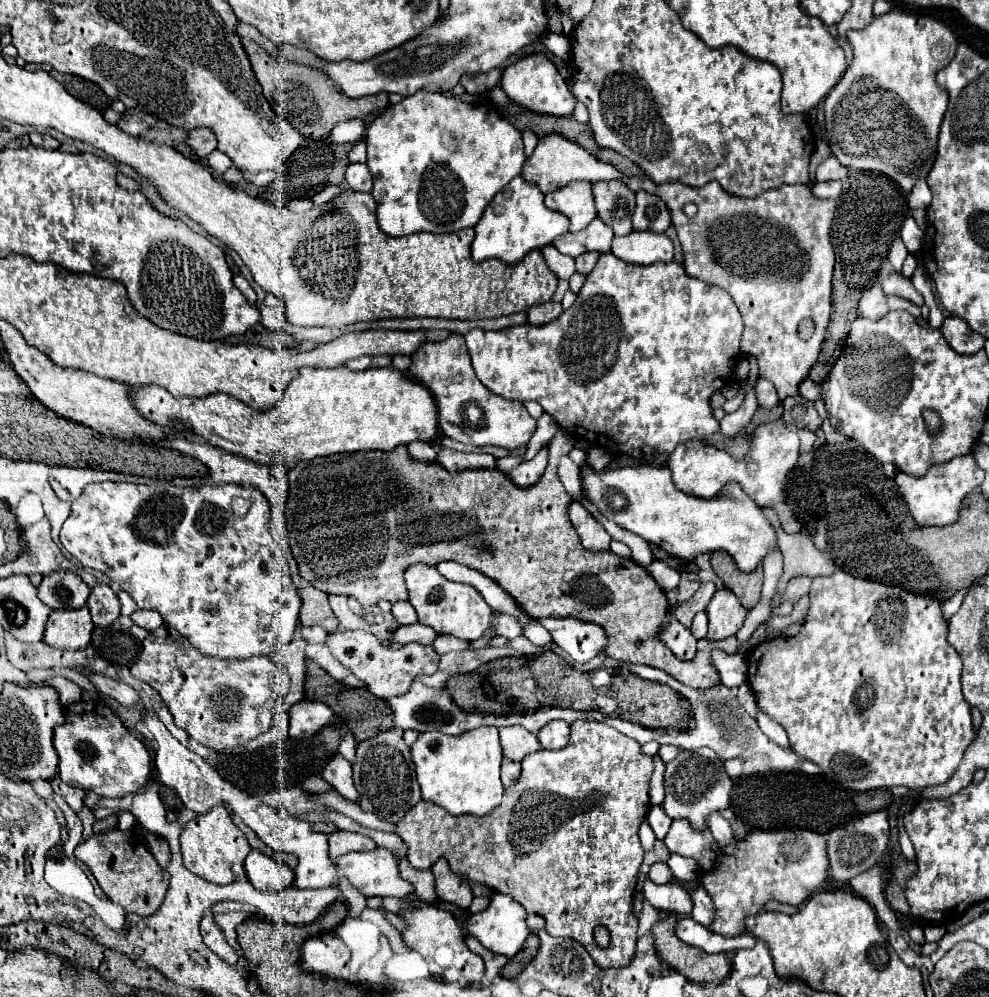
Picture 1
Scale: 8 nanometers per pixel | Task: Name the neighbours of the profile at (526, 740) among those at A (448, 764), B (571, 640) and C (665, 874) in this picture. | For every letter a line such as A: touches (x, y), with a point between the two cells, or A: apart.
A: touches (500, 742)
B: apart
C: apart

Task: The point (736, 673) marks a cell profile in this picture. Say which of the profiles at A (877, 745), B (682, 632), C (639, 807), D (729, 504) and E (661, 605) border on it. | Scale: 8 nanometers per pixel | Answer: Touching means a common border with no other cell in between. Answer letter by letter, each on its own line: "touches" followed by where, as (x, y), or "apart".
A: touches (747, 667)
B: apart
C: apart
D: apart
E: touches (725, 653)

